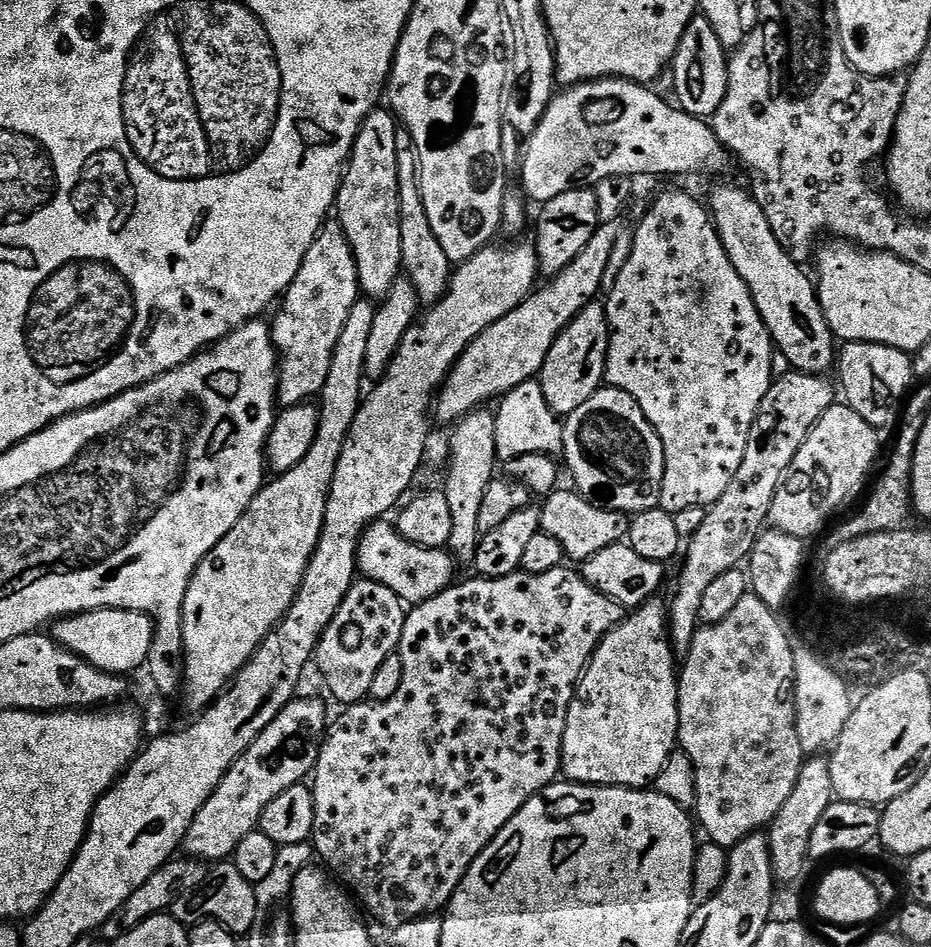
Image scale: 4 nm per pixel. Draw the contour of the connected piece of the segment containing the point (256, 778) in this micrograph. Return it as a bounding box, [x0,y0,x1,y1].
[182,698,330,862]

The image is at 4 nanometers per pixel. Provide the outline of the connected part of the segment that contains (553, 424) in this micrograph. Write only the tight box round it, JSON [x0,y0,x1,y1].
[495,379,564,462]

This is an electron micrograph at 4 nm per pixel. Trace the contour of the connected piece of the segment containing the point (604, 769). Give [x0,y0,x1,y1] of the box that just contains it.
[560,598,680,789]

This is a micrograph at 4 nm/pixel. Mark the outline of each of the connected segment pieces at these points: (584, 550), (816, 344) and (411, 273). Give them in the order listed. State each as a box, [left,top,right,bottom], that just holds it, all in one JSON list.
[[540,490,630,562],[710,184,838,374],[396,131,454,306]]

